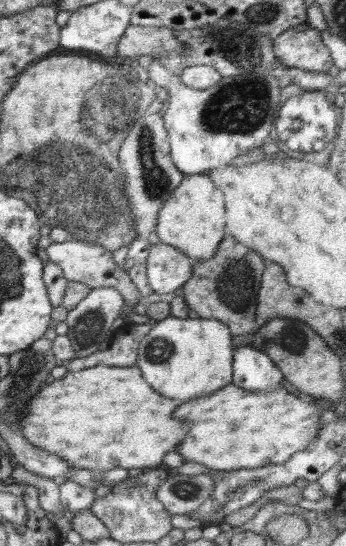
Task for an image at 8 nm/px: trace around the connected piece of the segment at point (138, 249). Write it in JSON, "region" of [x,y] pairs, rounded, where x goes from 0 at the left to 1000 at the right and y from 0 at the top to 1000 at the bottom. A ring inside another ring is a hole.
{"region":[[[419,432],[387,440],[376,447],[370,469],[364,469],[364,476],[353,487],[402,531],[408,546],[434,542],[442,537],[428,520],[422,502],[434,454],[439,454],[439,447],[422,440]]]}

